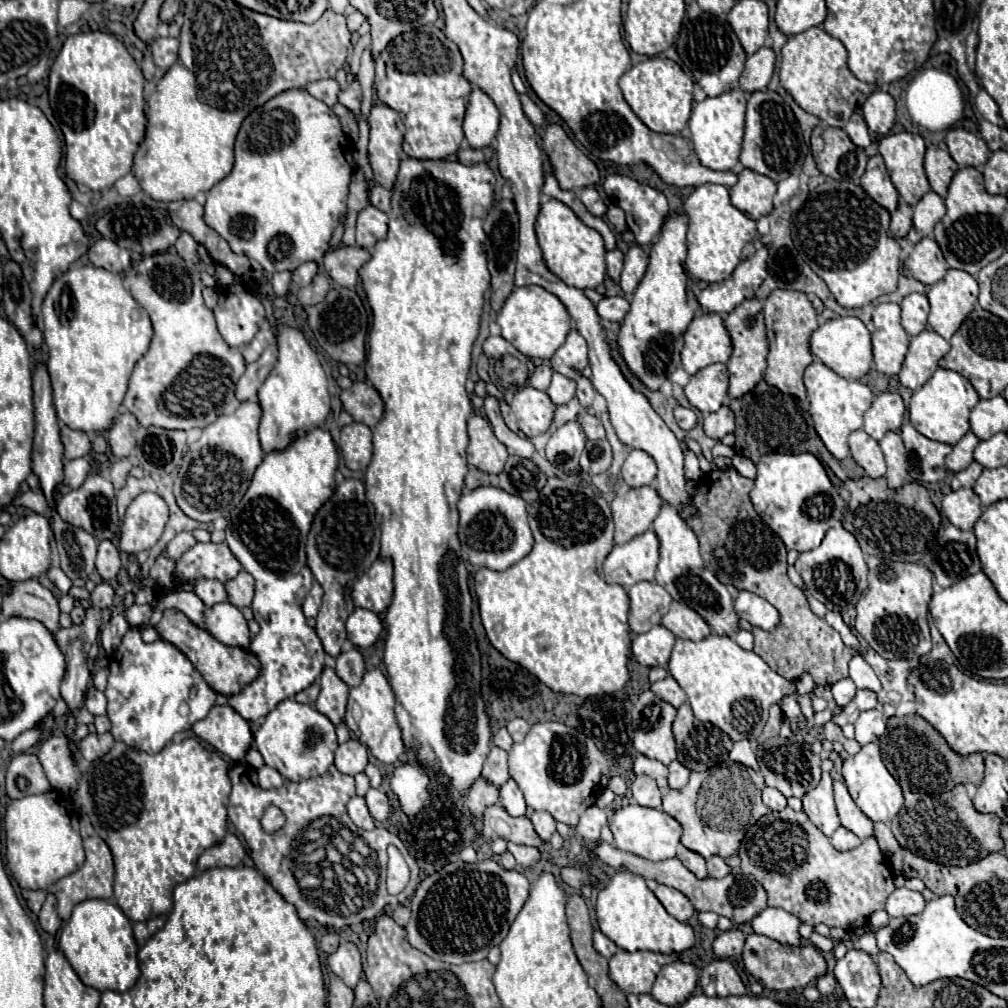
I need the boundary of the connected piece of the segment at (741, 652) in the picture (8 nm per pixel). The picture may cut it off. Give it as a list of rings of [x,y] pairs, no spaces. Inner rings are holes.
[[[716,633],[706,637],[706,639],[702,639],[702,641],[676,639],[668,671],[678,681],[678,685],[684,689],[696,719],[708,721],[708,723],[720,727],[724,733],[730,735],[732,741],[740,741],[740,739],[754,741],[754,739],[758,739],[762,729],[764,729],[764,725],[766,725],[766,721],[768,721],[770,705],[778,703],[784,695],[796,693],[796,685],[792,681],[786,681],[778,673],[774,673],[762,657],[758,657],[754,651],[742,649],[730,637],[716,635]]]

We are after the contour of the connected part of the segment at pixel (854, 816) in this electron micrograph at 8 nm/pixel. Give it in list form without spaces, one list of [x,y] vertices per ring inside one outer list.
[[[834,781],[834,799],[836,799],[836,809],[838,809],[838,817],[840,817],[842,827],[850,829],[860,839],[876,835],[874,823],[858,809],[858,805],[850,797],[844,781]]]

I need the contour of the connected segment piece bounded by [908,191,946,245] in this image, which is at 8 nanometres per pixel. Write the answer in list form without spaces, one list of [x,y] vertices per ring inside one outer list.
[[[928,191],[918,205],[914,207],[914,219],[912,219],[912,231],[908,231],[910,243],[918,243],[924,237],[930,237],[934,231],[934,225],[944,217],[946,207],[944,199],[936,195],[934,191]]]

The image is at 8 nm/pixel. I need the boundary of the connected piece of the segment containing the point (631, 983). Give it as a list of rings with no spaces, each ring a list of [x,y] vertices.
[[[620,949],[610,959],[610,979],[624,991],[624,993],[650,993],[658,971],[676,961],[678,953],[654,953],[654,951],[624,951]]]

